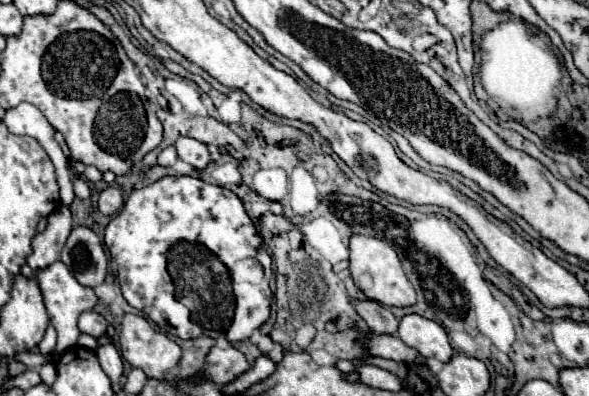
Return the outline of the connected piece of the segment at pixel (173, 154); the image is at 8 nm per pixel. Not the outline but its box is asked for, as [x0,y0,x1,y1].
[157,145,177,167]

